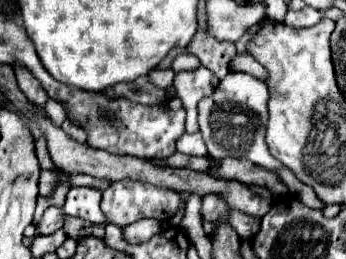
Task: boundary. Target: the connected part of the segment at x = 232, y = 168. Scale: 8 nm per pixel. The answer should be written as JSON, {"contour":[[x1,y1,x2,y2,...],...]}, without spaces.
{"contour":[[224,158,224,160,218,162,218,166,212,166,208,170,208,174,222,178,222,180,238,180,238,182,246,182,246,184,266,186,266,188,270,188,270,192,274,196,288,194,288,188,278,180,278,176,274,172,258,168,258,166,250,164,248,160]]}

